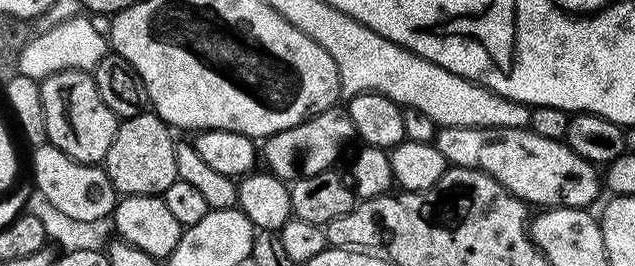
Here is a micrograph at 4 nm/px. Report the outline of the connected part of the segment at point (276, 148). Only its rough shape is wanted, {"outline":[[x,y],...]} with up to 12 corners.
{"outline":[[346,107],[266,137],[261,160],[284,182],[334,169],[356,139]]}

